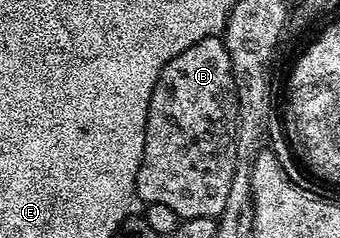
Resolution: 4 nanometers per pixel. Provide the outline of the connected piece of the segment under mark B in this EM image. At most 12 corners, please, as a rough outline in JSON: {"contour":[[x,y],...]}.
{"contour":[[219,36],[160,69],[137,198],[219,218],[238,95]]}

